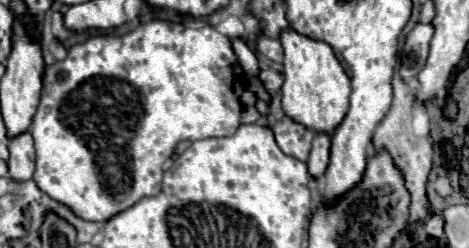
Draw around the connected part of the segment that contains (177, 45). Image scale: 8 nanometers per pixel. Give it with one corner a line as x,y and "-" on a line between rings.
151,20
149,24
141,24
133,32
127,32
123,36
113,34
96,34
87,38
81,44
75,44
69,48
69,54
65,60
55,62
45,68
43,76
43,92
41,92
41,104
37,108
37,114
33,116
31,124
31,134
35,138
35,150
37,150
37,166
33,180
35,184
49,194
53,200
65,204
71,208
79,218
89,220
89,222
107,222
115,214
131,208
137,204
143,196
149,194
159,194
161,192
161,178
163,178
163,162
175,152
175,146
183,140
203,140
203,138
221,138
221,136
231,136
239,124
241,124
241,94
243,94
243,84
241,84
241,66
237,60
237,54
233,52
231,38
219,34
213,26
203,26
203,28
187,28
183,24
175,22
163,22
163,20

